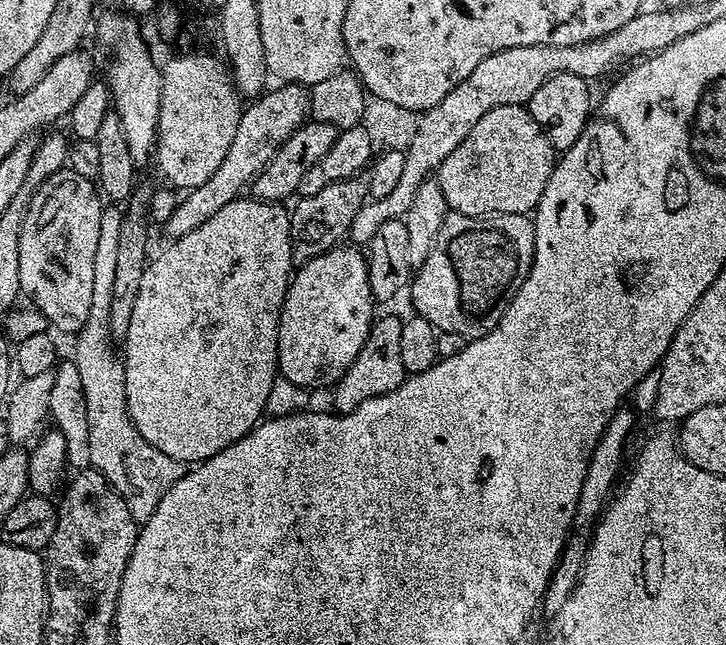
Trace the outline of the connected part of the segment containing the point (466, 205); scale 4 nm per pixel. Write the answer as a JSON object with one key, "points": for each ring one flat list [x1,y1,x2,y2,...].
{"points":[[525,105,494,106,462,138,458,150,450,150,450,158,439,166,438,179,453,212,467,216,523,216,538,206,557,159,550,138,546,138]]}

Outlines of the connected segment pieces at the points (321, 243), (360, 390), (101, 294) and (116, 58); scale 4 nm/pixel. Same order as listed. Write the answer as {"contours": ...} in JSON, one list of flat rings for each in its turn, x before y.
{"contours":[[[364,174,351,176,337,184,326,186,318,194,300,196,291,205,288,217,292,235,293,261,297,265,305,264,308,260,318,258,331,248,337,247,343,241,340,239,343,236,345,239,349,235,354,222,354,214,358,214,358,210,368,199,368,177]],[[377,315,373,319,366,342,362,342,362,350,358,350,358,358,350,362,350,370,346,370,346,374,342,374,342,378,334,385,331,407,337,413,354,410,362,402,366,402,366,398,378,398,402,386,406,378,401,353,403,325,401,317]],[[105,207,102,226,98,230,98,251,94,253,94,298,90,301,90,318,75,337,74,361,86,396,87,421,90,434,90,465,104,475,106,482,126,502,137,525,145,524,154,514,162,494,185,474,185,465,179,460,162,454,158,446,150,446,134,426,126,406,126,378,124,362,119,355,111,356,108,347,114,337,108,333,110,322,110,289,114,287,114,269,118,259,118,230,122,219,119,207]],[[123,10,104,12,94,24,100,44,112,55,108,64,106,83,112,91,112,108,122,122,122,134,126,134,126,146,130,146,130,158,137,170,153,159,157,144,159,106,162,102,161,65,148,53,148,44,136,25,137,17]]]}

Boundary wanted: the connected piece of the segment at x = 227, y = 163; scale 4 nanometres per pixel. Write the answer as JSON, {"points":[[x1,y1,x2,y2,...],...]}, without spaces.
{"points":[[281,83,276,87,280,88,274,89,273,92,265,91,249,103,252,105,248,104,243,109,233,141,230,142,229,152,218,170,214,171,208,182,203,182,189,191,184,196,185,200,183,197,177,203,174,214,166,218,162,232,168,235,169,241,180,240,190,234,190,230,198,230,198,226,202,226,206,218,214,218,214,214,218,214,222,206,237,199,243,193,240,191,243,188,245,191,258,178,258,174,266,170,266,166,278,154,282,142,286,142,286,138,290,138,290,134,297,132,309,119,309,89,305,85]]}

